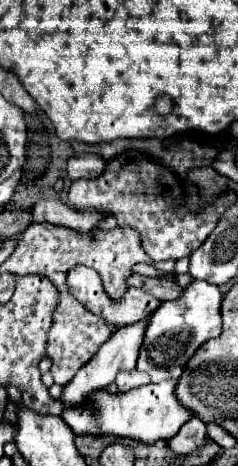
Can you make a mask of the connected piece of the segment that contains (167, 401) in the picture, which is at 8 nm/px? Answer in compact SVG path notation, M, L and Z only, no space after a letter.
M163 380L159 384L147 384L147 386L141 386L133 392L127 392L127 394L109 394L109 392L97 392L93 394L91 402L87 402L85 406L81 408L65 408L63 410L63 420L67 422L67 426L75 432L75 434L109 434L109 436L117 436L117 438L131 438L131 440L137 440L137 442L157 442L157 440L167 440L167 438L173 438L181 426L191 420L195 416L193 410L185 408L177 396L175 396L175 386L177 386L177 380Z

